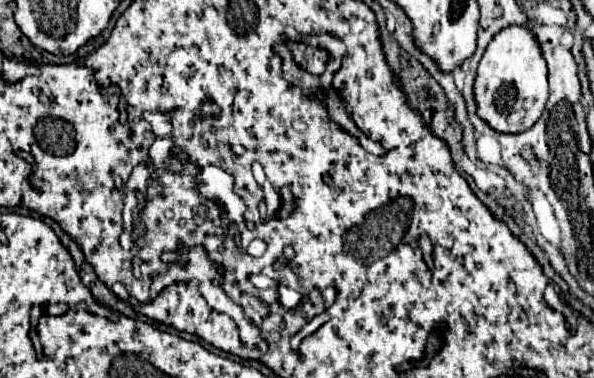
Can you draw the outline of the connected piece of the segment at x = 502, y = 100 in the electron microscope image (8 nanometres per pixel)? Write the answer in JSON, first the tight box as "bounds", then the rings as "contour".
{"bounds":[474,25,548,133],"contour":[[[508,25],[498,31],[478,65],[474,83],[478,115],[496,131],[520,133],[538,121],[546,107],[548,93],[548,67],[534,33],[526,25]]]}

